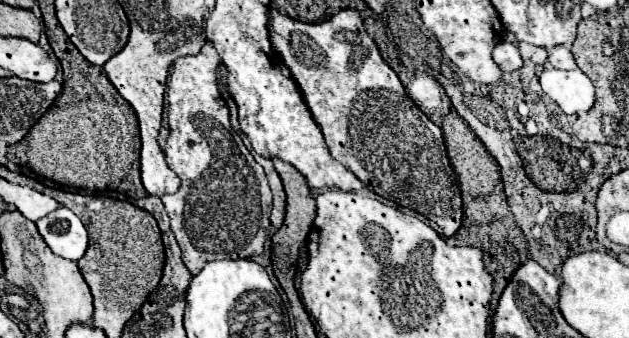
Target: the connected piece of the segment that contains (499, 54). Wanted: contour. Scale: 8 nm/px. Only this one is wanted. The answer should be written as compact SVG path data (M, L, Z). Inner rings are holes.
M506 41L498 43L498 47L494 47L492 59L502 71L516 71L522 67L520 51L512 43L506 43Z

